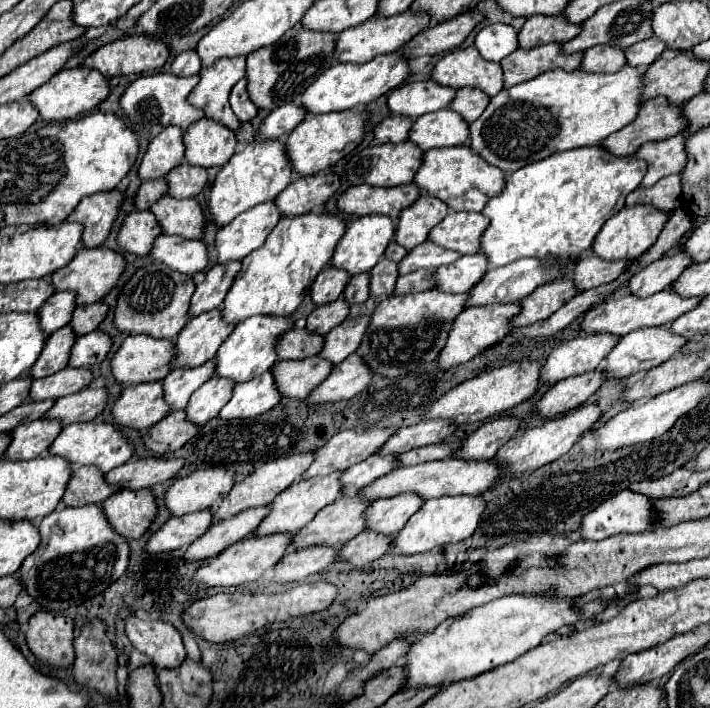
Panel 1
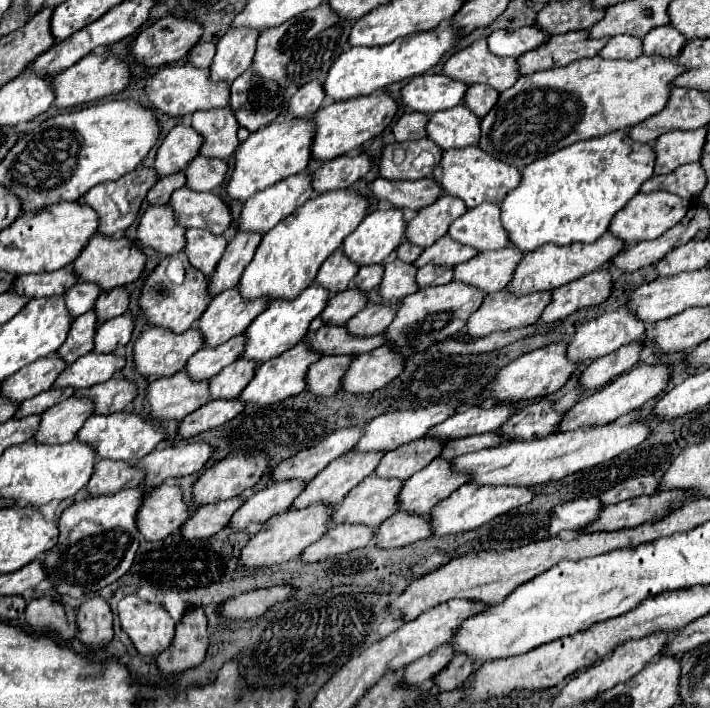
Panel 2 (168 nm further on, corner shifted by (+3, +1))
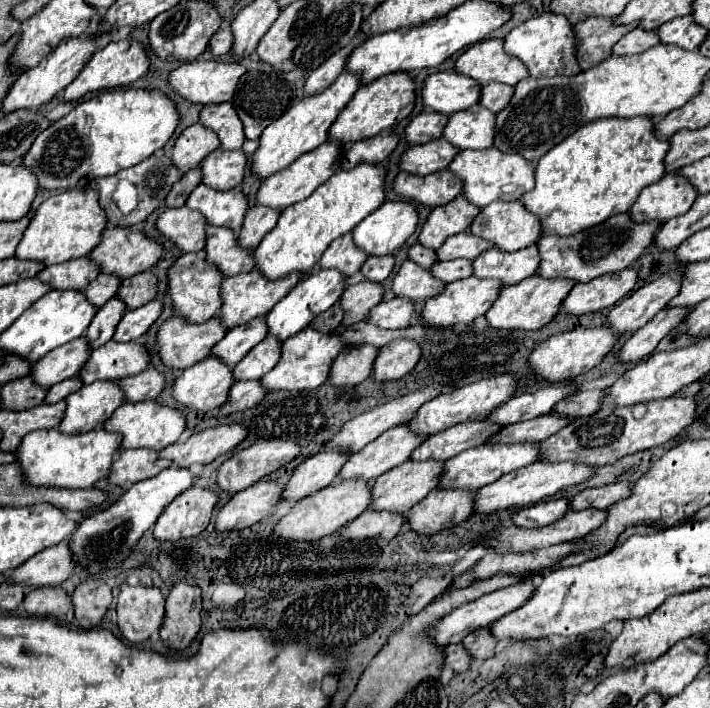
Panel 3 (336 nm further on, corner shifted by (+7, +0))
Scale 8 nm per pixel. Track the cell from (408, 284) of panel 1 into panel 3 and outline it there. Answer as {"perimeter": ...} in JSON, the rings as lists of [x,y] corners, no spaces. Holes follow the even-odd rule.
{"perimeter":[[[454,259],[454,261],[440,261],[432,269],[436,279],[452,283],[458,279],[466,279],[472,275],[472,261],[470,259]]]}

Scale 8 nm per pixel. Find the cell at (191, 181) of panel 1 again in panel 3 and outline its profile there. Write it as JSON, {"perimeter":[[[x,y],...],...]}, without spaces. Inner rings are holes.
{"perimeter":[[[216,149],[202,161],[202,183],[216,189],[232,189],[238,187],[244,179],[248,167],[248,157],[242,149],[224,151]]]}

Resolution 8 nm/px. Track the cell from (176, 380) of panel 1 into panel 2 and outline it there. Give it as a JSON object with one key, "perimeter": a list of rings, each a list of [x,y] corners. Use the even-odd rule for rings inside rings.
{"perimeter":[[[236,336],[236,338],[230,338],[230,342],[226,342],[224,346],[216,346],[216,350],[200,348],[186,362],[188,376],[196,382],[210,380],[212,376],[216,376],[222,368],[232,364],[242,354],[242,346],[244,346],[244,338]]]}

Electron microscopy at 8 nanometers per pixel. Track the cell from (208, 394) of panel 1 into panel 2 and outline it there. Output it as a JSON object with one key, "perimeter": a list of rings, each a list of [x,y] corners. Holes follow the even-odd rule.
{"perimeter":[[[236,360],[226,366],[218,376],[210,378],[210,398],[212,400],[230,400],[240,396],[246,382],[254,376],[256,364],[248,360]]]}

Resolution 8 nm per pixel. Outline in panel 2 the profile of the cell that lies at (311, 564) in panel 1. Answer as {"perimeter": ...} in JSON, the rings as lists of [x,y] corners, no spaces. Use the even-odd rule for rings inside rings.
{"perimeter":[[[338,524],[330,526],[326,534],[310,544],[302,556],[300,562],[320,562],[324,558],[334,558],[340,554],[348,554],[352,550],[364,548],[374,536],[374,528],[368,526],[350,526],[350,524]]]}

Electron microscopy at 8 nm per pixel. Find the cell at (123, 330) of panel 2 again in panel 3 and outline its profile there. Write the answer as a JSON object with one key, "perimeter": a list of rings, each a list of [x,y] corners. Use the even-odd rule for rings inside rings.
{"perimeter":[[[154,299],[154,301],[138,307],[138,309],[126,311],[126,315],[122,317],[122,321],[116,327],[114,341],[126,343],[126,341],[134,341],[134,339],[142,337],[156,323],[162,309],[164,309],[164,303]]]}

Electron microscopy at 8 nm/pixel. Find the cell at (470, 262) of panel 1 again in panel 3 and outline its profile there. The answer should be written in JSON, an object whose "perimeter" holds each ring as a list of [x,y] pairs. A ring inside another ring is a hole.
{"perimeter":[[[530,245],[520,251],[503,251],[503,261],[498,267],[488,267],[484,262],[483,254],[479,255],[478,259],[474,259],[474,275],[500,279],[504,285],[514,285],[526,277],[532,277],[538,271],[538,263],[540,263],[536,245]]]}

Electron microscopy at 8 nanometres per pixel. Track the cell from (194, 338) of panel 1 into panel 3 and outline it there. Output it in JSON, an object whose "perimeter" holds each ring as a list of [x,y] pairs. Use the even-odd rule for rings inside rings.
{"perimeter":[[[254,269],[250,273],[224,277],[224,281],[222,281],[224,305],[218,313],[222,325],[226,329],[232,329],[232,327],[248,323],[250,319],[254,319],[258,315],[268,315],[270,307],[274,307],[274,303],[278,303],[278,299],[282,299],[282,295],[286,295],[286,291],[290,291],[290,287],[296,287],[296,283],[302,277],[304,275],[288,275],[286,279],[278,279],[278,283],[270,283],[270,279],[262,279],[262,275],[258,275],[258,271],[254,271]]]}

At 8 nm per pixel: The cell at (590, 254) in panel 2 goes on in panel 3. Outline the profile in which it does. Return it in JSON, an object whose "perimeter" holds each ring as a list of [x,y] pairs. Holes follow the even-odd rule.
{"perimeter":[[[628,213],[612,215],[606,223],[580,231],[578,235],[568,235],[566,239],[558,235],[544,235],[538,241],[540,247],[540,269],[538,273],[546,279],[550,277],[568,277],[580,283],[596,279],[606,273],[618,273],[628,269],[654,241],[654,235],[662,223],[634,223]]]}

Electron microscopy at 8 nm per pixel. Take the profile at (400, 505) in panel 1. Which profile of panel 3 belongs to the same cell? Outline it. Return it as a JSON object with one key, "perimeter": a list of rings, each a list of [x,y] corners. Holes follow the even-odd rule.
{"perimeter":[[[514,443],[514,445],[480,445],[474,449],[466,449],[460,455],[446,461],[446,471],[442,473],[440,489],[442,487],[456,487],[456,489],[478,489],[486,483],[494,483],[500,475],[516,471],[518,467],[526,467],[540,459],[540,443]]]}

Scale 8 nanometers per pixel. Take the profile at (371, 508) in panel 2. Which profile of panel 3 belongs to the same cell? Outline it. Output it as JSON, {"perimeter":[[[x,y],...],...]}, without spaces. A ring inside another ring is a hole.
{"perimeter":[[[406,461],[372,485],[372,509],[408,511],[438,487],[444,461]]]}

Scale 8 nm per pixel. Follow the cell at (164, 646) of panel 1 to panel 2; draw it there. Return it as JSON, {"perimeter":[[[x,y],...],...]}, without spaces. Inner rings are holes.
{"perimeter":[[[126,596],[118,604],[118,616],[122,630],[142,656],[156,656],[170,648],[176,624],[162,606]]]}

